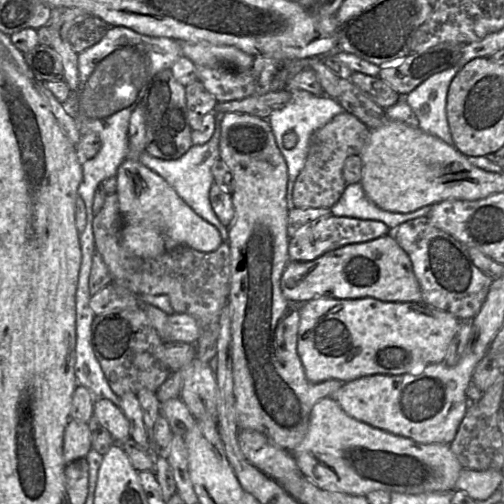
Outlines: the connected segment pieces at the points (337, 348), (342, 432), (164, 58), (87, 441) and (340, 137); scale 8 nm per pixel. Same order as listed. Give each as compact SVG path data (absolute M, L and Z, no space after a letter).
M317 297L300 304L297 351L306 378L313 383L325 380L345 383L375 374L418 374L428 365L444 362L460 323L451 313L423 303L385 302L371 297L345 300Z
M332 397L315 403L308 431L292 454L302 474L317 487L357 496L378 490L453 492L464 469L450 445L420 443L373 427L349 416Z
M111 26L109 31L106 33L106 35L97 44L89 47L88 49L86 49L83 52L80 52L78 54L78 71L79 71L78 87L76 88L76 90L73 90L70 92L70 95L68 96L66 101L64 101L62 104L63 104L66 112L76 122L76 125L79 129L80 134L83 135L86 133L93 132L98 135L98 137L101 141L101 144L102 144L101 149L93 158L90 158L82 163L82 180L81 180L81 183L78 188L78 195L83 199L85 206L86 206L86 211L91 211L92 218L95 217L95 214L92 211L92 205L93 205L94 195L95 195L98 185L101 184L105 179L116 176L119 166L122 164L122 162L128 156L128 153L129 153L128 129L129 129L130 117L131 117L133 110L142 101L144 93L145 93L150 81L152 80L152 78L162 70L171 69L173 64L182 55L183 55L183 52L182 52L180 44L173 39L163 38L163 37L146 36L146 35L137 33L130 28L123 27L123 26Z
M70 419L64 432L63 457L65 464L85 458L92 449L91 431L88 423Z
M344 111L312 134L305 166L294 185L293 201L296 208L330 209L338 202L347 186L343 176L344 163L349 156L361 154L370 132L371 129L357 117Z

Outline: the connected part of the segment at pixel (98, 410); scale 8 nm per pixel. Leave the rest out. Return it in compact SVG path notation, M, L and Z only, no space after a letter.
M109 399L95 400L93 416L102 427L111 433L114 441L124 441L131 438L129 420L123 411Z

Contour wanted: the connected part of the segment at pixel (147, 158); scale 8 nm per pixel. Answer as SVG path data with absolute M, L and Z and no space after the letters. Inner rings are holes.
M216 113L215 130L212 138L203 145L193 145L186 153L175 160L164 160L149 155L146 151L139 156L139 161L146 167L161 176L178 194L178 196L190 206L198 216L214 225L220 232L223 242L229 245L229 227L223 225L216 216L211 202L210 189L214 183L211 167L216 160L220 159L219 141L221 134L221 120L223 114Z

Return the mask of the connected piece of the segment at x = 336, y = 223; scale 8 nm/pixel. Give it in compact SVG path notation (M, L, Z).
M326 216L301 227L289 238L288 255L291 261L308 262L340 247L375 240L391 234L390 228L380 221L348 217Z

